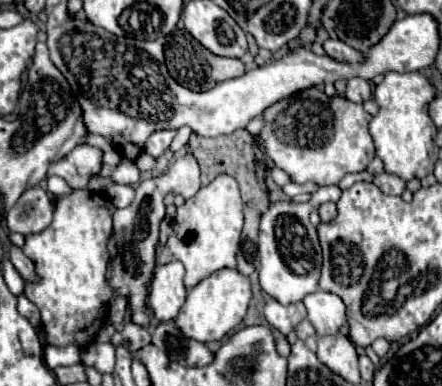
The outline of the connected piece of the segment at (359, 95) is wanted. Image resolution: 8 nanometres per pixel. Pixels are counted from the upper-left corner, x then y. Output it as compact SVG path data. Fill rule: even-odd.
M361 77L349 79L345 97L349 101L353 101L353 103L363 103L363 101L367 101L371 97L371 85L365 79L361 79Z

